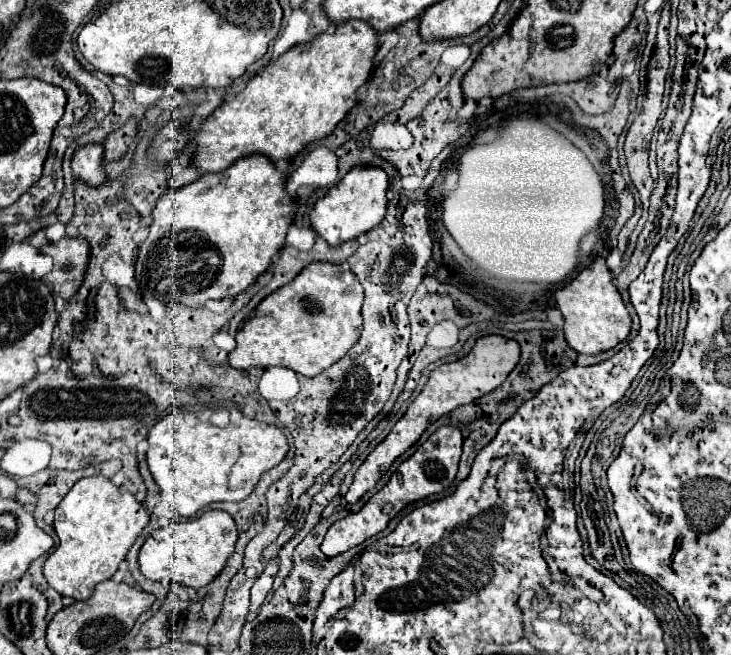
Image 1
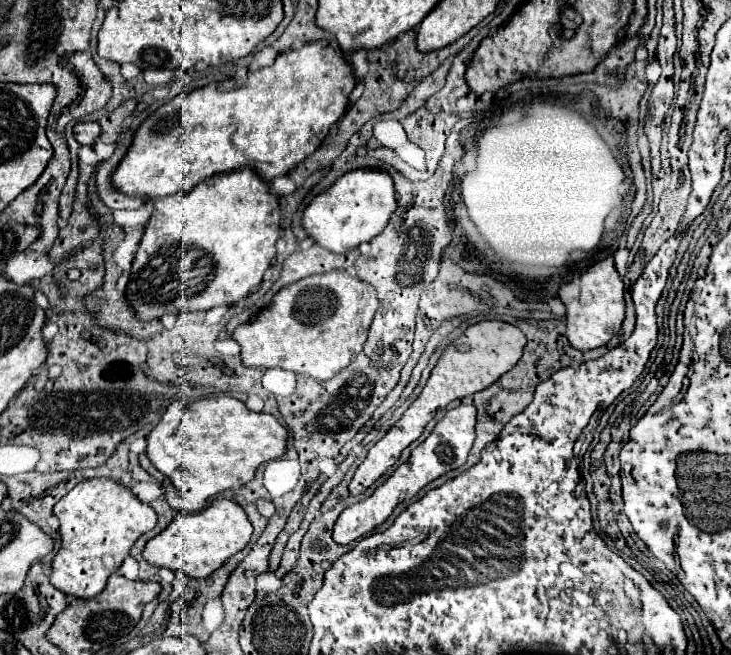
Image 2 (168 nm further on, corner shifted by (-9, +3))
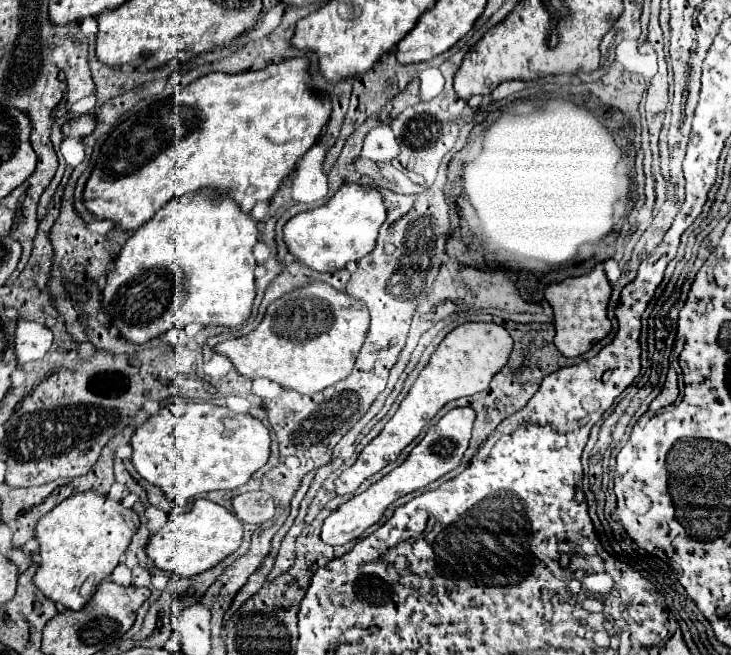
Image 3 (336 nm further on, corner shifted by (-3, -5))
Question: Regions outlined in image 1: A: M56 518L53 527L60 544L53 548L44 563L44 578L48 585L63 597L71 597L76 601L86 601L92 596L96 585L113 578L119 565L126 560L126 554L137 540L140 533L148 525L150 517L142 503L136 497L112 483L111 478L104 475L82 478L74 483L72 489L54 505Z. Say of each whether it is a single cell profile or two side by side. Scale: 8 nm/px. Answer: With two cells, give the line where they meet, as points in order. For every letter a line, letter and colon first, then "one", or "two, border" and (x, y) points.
A: one

